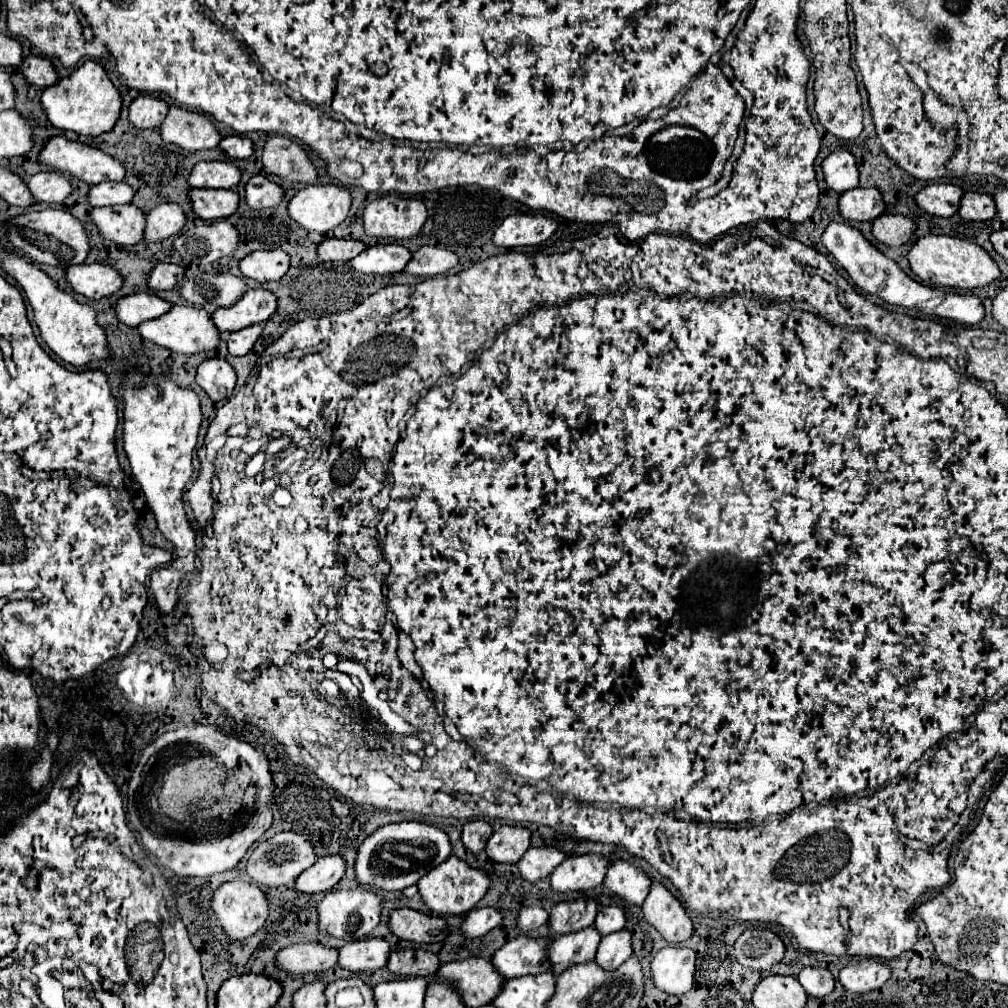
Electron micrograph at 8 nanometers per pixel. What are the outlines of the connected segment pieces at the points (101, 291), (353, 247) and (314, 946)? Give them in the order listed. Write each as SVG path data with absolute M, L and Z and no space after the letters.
M102 263L74 265L66 271L66 279L72 289L88 299L102 299L116 293L122 287L122 275Z
M324 239L318 245L318 255L322 261L350 261L366 249L362 241L354 239Z
M320 943L290 945L276 955L276 965L292 975L320 973L338 963L338 949Z

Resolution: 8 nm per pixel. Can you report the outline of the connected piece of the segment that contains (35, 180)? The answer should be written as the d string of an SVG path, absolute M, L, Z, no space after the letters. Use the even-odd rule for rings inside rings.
M40 171L32 175L28 187L36 199L44 203L62 203L72 193L72 183L58 171Z

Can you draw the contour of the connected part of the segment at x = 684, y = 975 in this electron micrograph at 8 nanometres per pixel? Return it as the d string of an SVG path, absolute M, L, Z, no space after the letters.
M668 945L652 961L652 979L658 989L670 995L682 995L692 989L696 971L696 951Z

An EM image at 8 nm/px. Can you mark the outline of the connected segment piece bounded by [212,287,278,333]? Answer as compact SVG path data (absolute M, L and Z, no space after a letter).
M262 287L248 289L248 293L236 303L236 307L214 311L212 321L218 327L218 331L230 333L256 323L266 323L276 309L278 309L278 297L272 291Z

